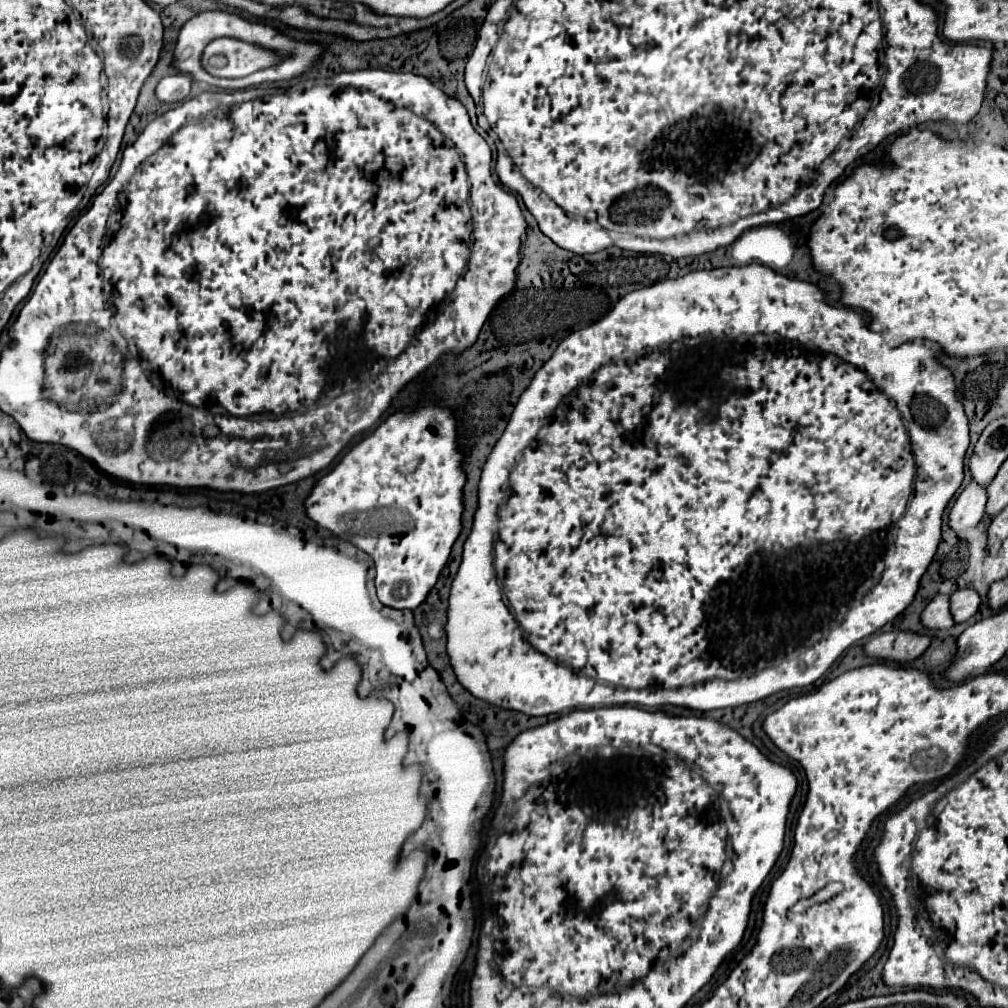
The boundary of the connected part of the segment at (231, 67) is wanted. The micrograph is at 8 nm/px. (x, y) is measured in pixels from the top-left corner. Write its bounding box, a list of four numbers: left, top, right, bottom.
[203,39,279,77]

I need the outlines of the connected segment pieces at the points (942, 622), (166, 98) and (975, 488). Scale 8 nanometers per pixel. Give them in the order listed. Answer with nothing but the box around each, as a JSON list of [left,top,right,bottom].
[[921,595,953,631],[155,77,191,103],[949,481,987,533]]

